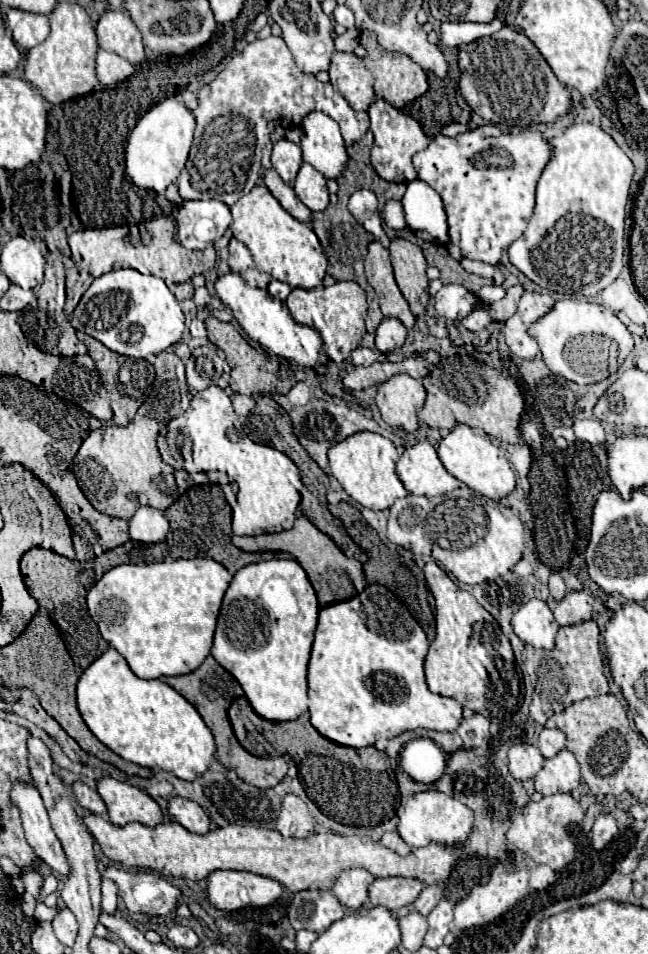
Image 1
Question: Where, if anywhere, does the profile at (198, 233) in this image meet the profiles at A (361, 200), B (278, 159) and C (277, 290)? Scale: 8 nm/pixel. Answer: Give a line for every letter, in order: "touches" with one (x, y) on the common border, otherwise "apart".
A: apart
B: apart
C: apart

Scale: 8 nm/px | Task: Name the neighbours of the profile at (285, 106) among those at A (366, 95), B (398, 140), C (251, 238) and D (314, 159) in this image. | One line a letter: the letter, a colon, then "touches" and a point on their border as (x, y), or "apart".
A: touches (345, 99)
B: touches (368, 119)
C: touches (242, 196)
D: touches (331, 118)

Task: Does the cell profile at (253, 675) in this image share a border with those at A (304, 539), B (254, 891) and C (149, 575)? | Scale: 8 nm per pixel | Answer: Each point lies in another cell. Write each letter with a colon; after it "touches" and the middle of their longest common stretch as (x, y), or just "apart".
A: touches (309, 581)
B: apart
C: touches (218, 615)

